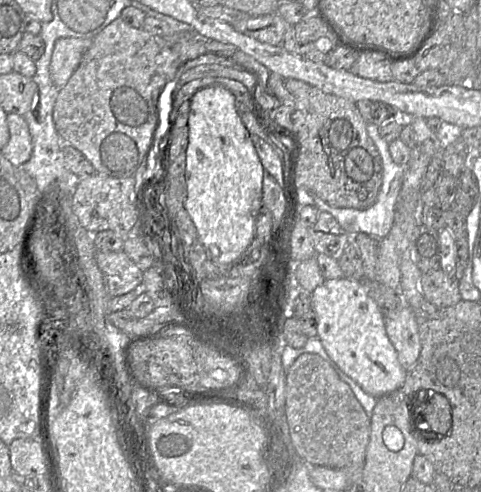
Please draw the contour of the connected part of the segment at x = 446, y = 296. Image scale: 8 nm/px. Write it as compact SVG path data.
M441 269L423 273L420 288L424 298L438 309L453 306L462 299L457 281Z

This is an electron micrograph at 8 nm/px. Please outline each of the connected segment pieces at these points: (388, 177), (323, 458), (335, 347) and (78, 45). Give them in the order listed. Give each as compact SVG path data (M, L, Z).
M367 123L366 129L368 135L373 140L380 153L383 165L382 187L375 204L366 210L333 208L321 200L312 191L307 192L314 199L314 206L319 210L319 212L325 211L330 213L348 234L356 235L358 233L365 233L376 238L377 240L381 240L389 234L393 225L395 205L401 190L402 180L405 173L405 166L401 166L393 161L389 152L389 143L387 143L379 134L379 126L375 125L374 123Z
M303 353L301 354L292 364L290 369L286 373L286 403L285 403L285 412L286 412L286 419L289 427L289 433L291 436L291 442L292 442L292 448L295 452L295 454L298 456L300 461L303 461L306 463L308 466L323 466L323 467L330 467L330 468L336 468L336 469L341 469L341 468L347 468L347 467L361 467L361 472L362 472L362 466L365 458L365 451L366 447L368 444L369 440L369 432L370 432L370 418L367 416L366 412L364 411L362 405L359 403L359 401L356 399L354 393L352 392L351 388L347 383L345 383L339 375L336 373L336 371L318 354L315 353Z
M346 277L325 280L311 293L312 307L316 314L317 336L328 356L366 393L380 397L401 388L407 371L398 361L397 352L390 342L385 328L385 313L369 295L364 283Z
M59 38L54 45L49 65L50 76L58 87L64 87L79 66L83 54L91 46L93 38Z

